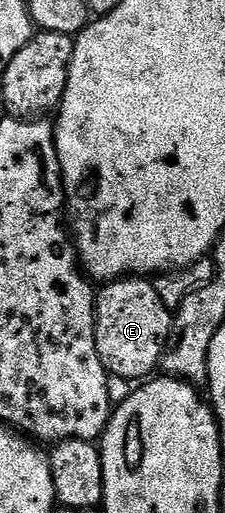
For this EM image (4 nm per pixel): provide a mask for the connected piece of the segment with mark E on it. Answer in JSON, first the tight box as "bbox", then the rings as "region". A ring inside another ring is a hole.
{"bbox":[95,278,173,382],"region":[[[122,278],[106,283],[95,300],[97,309],[97,349],[106,373],[121,380],[141,382],[158,371],[169,331],[173,329],[173,312],[165,309],[154,281],[149,278]]]}

